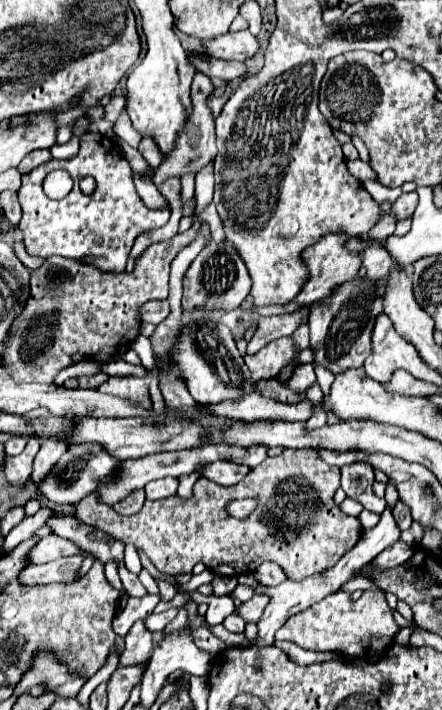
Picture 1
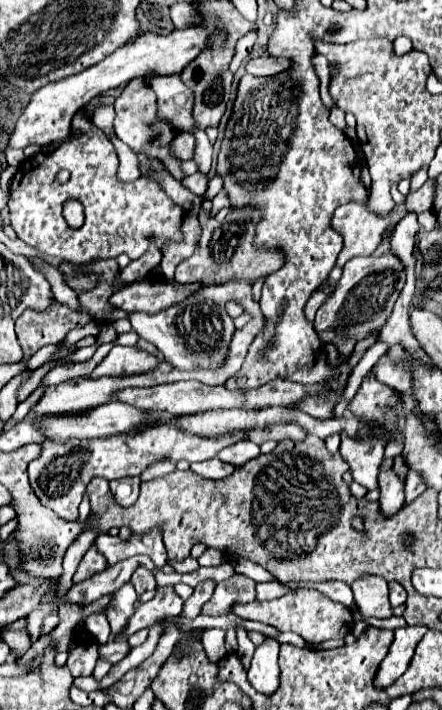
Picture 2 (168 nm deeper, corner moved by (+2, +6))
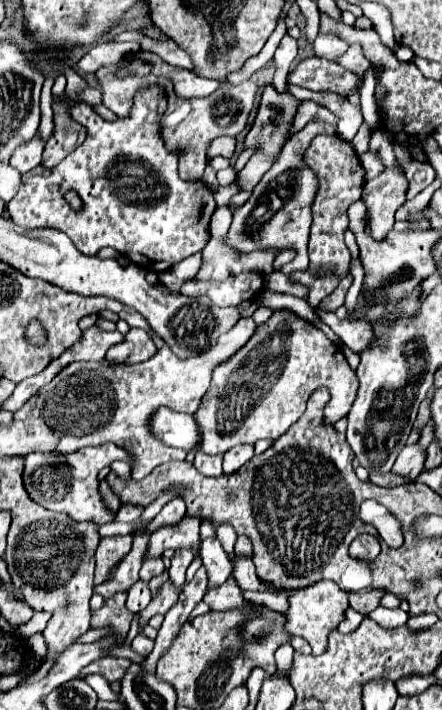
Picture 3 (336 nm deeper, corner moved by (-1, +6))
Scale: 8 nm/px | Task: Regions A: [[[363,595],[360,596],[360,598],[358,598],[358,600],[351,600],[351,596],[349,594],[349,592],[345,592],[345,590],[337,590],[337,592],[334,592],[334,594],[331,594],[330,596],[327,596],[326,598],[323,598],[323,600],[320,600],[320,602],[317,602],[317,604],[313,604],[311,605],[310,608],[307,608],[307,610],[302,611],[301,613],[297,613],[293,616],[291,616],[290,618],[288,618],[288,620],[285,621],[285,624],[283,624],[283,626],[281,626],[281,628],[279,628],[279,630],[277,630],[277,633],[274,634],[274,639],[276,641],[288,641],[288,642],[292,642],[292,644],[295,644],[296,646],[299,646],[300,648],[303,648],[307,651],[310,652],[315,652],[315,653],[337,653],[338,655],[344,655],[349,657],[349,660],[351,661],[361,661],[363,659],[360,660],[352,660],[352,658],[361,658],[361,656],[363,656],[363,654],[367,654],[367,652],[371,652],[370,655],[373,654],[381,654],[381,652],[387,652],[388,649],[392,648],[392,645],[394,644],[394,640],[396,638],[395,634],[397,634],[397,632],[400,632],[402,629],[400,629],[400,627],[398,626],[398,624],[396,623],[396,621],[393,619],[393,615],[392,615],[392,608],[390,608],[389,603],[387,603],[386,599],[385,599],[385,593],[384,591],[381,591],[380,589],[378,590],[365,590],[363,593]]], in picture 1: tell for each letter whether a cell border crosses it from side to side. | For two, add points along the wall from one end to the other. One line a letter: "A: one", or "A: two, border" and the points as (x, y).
A: one

